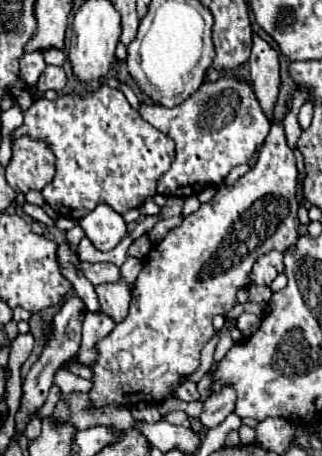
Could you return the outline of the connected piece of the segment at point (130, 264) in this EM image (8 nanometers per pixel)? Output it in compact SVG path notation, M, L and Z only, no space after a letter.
M128 257L120 269L120 273L122 273L120 281L96 287L102 311L106 315L110 315L116 323L120 323L120 319L124 319L124 315L128 315L132 289L134 289L140 269L142 269L142 261L136 257Z

